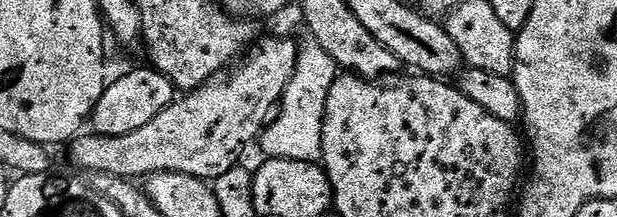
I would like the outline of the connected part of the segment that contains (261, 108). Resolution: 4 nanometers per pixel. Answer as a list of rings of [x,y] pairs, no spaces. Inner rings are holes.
[[[265,37],[256,40],[234,67],[215,74],[200,89],[192,89],[186,95],[172,101],[169,107],[165,107],[165,111],[161,111],[161,115],[157,115],[157,119],[145,123],[145,127],[140,127],[138,131],[129,131],[129,135],[116,137],[87,131],[74,138],[69,145],[72,163],[83,169],[84,174],[104,173],[128,179],[146,179],[152,173],[180,173],[214,179],[238,166],[241,161],[239,156],[246,151],[247,145],[254,146],[258,142],[260,133],[268,124],[297,67],[299,45],[296,42],[291,42],[287,37]]]

